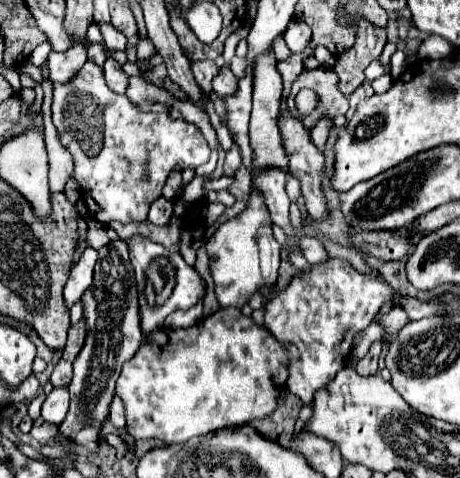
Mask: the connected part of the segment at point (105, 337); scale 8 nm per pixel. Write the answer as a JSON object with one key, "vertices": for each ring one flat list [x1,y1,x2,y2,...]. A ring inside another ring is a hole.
{"vertices":[[111,242,99,250,93,286,83,294,83,316,87,318,85,346,73,362,73,380,69,386,71,406,59,426,61,434,87,450,97,450,97,434,107,422,107,410,115,392,115,382,123,362,127,362,143,344,139,326,139,300,135,290,135,270,131,270,125,242]]}

